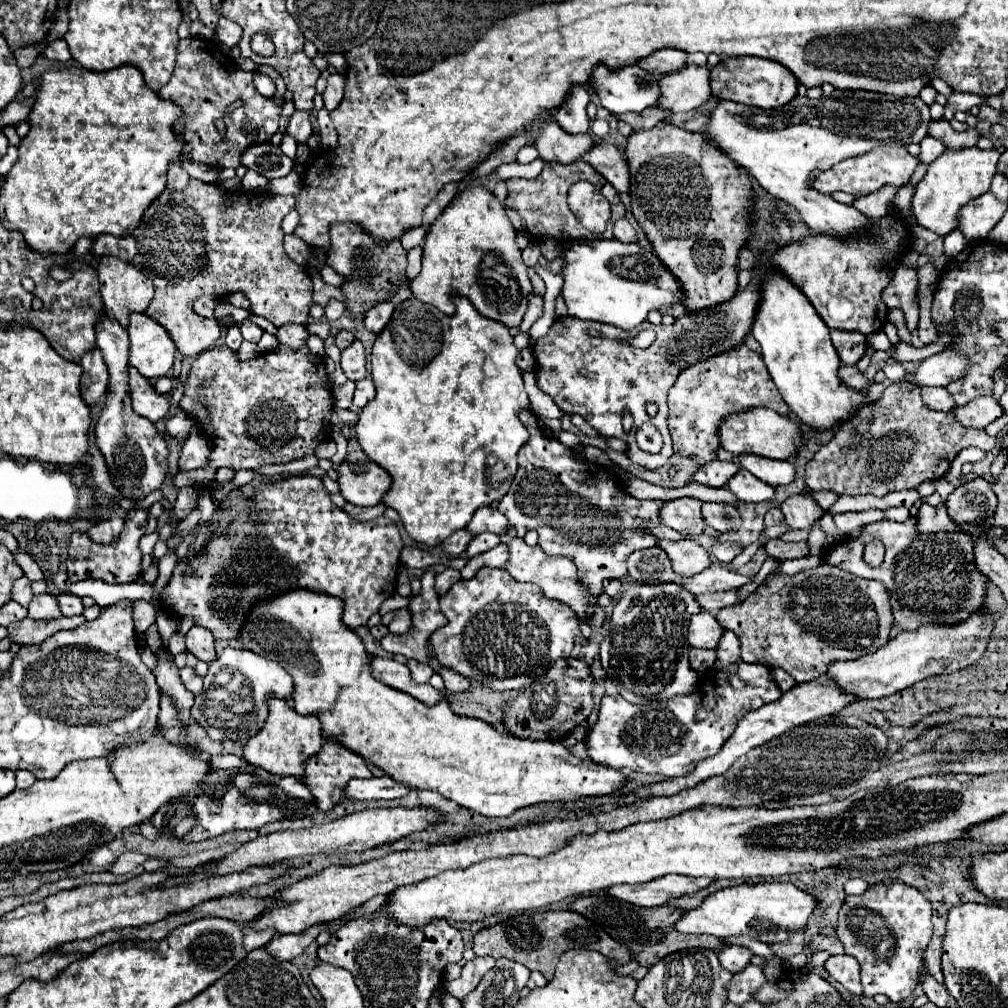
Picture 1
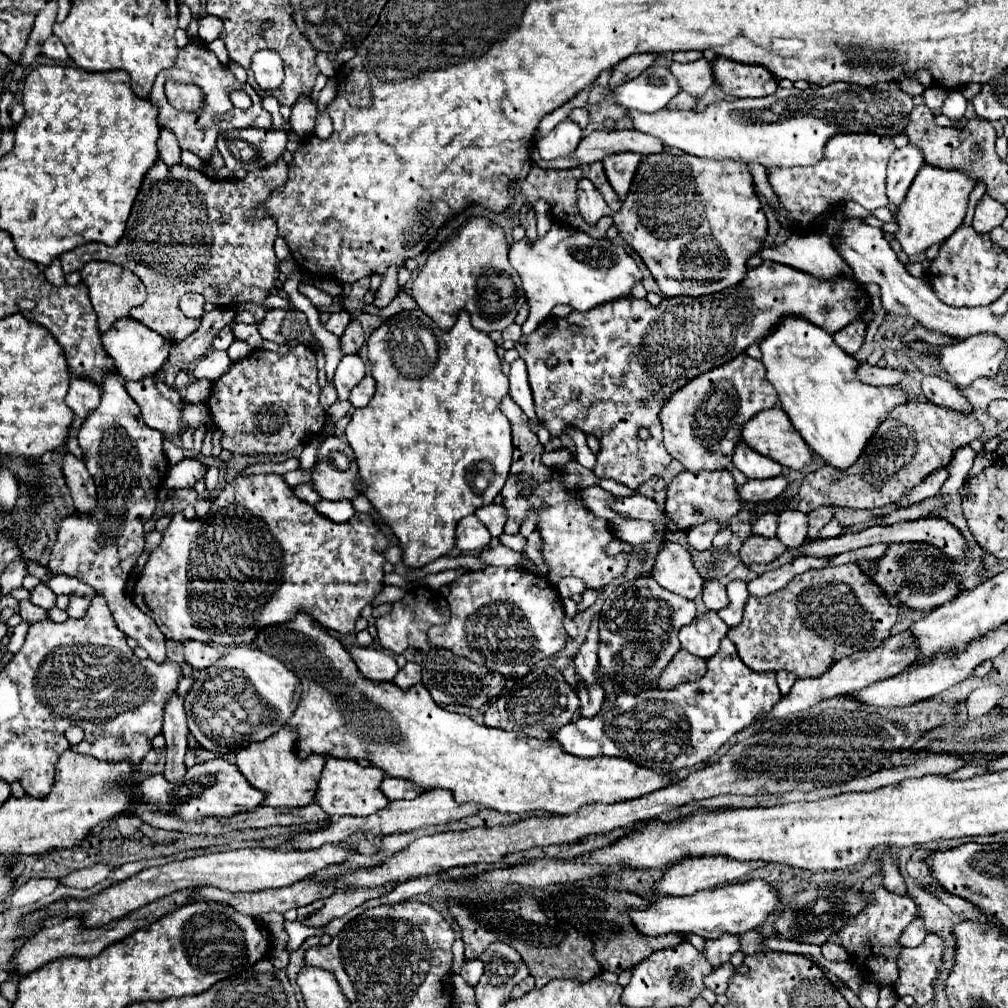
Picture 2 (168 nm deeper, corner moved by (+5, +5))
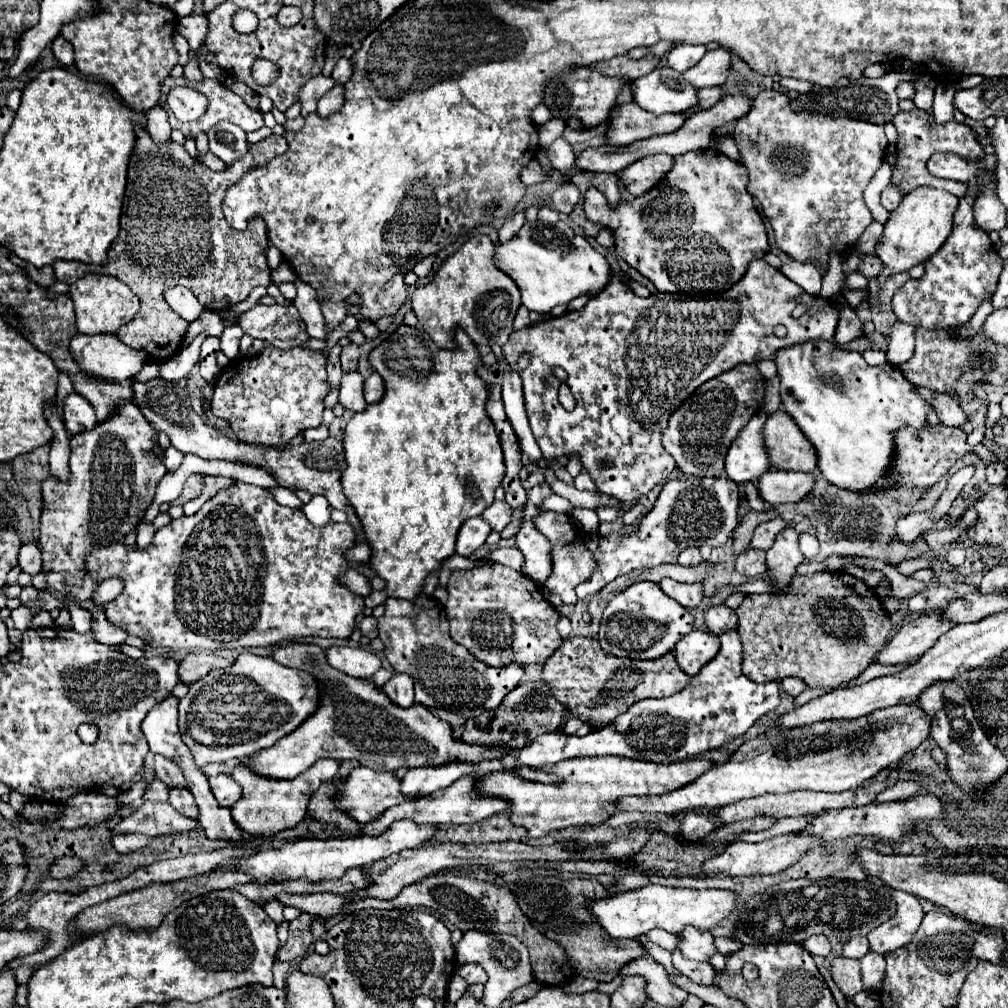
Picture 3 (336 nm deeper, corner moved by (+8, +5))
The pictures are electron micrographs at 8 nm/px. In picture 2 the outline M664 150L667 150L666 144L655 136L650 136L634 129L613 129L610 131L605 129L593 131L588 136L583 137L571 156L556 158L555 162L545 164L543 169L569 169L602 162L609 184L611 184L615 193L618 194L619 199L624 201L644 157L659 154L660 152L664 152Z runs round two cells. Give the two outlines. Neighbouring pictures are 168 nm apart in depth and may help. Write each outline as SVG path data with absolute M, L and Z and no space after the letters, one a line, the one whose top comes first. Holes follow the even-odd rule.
M634 129L600 130L591 132L581 139L575 152L569 157L559 157L551 164L545 164L544 170L569 169L587 164L602 162L607 156L619 153L635 152L642 156L655 155L667 150L666 144L655 136Z
M635 152L610 155L605 160L602 160L609 184L611 184L615 193L618 194L620 200L626 200L631 183L635 179L643 160L644 156Z

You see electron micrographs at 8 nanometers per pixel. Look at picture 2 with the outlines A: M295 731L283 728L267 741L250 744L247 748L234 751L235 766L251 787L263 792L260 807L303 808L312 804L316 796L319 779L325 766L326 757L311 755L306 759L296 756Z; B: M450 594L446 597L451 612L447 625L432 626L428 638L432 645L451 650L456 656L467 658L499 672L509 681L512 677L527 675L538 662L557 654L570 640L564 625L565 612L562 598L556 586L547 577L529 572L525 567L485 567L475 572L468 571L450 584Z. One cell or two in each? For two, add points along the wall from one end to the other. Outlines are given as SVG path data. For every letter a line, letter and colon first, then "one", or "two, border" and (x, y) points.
A: one
B: one

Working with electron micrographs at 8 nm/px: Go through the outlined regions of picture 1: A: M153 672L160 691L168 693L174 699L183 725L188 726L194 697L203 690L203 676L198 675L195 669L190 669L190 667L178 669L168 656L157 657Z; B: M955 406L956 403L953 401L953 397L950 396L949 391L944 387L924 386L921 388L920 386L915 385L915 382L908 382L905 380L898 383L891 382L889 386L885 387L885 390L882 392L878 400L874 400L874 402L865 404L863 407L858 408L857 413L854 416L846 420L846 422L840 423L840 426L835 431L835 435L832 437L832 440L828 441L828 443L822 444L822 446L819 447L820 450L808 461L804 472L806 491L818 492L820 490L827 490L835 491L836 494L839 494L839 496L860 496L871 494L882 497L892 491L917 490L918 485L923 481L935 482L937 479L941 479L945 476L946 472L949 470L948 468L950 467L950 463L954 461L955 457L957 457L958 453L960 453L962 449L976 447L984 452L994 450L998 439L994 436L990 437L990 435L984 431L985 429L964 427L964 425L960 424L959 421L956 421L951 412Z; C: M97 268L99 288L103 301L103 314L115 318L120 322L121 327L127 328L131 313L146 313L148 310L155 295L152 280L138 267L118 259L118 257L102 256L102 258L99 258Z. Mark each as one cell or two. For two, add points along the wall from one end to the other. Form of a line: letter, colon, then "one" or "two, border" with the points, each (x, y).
A: two, border (179, 669), (179, 678), (183, 686), (194, 696)
B: two, border (921, 388), (920, 395), (925, 404), (935, 410), (950, 412)
C: one

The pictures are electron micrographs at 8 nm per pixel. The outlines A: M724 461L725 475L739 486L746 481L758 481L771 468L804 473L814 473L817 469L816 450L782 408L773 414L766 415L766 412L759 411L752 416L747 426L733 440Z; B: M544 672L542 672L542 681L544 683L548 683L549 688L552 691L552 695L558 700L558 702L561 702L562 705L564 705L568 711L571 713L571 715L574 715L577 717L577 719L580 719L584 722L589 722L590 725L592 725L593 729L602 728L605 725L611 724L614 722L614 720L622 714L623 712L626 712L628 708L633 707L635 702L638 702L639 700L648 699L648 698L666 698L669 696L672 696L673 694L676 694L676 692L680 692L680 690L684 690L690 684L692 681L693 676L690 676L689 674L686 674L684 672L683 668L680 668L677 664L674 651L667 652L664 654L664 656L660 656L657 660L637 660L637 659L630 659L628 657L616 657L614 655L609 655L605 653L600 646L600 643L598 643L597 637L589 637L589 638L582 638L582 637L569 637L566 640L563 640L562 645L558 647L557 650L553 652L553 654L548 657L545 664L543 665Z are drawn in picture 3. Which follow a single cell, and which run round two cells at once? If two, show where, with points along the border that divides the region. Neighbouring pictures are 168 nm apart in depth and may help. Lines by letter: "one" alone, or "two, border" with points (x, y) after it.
A: two, border (767, 415), (761, 427), (760, 437), (772, 467)
B: one

